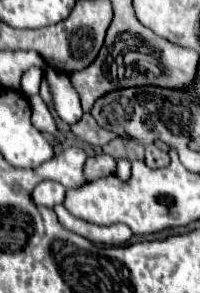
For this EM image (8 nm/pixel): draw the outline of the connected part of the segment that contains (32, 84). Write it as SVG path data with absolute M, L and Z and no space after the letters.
M31 67L23 73L21 77L21 87L25 93L29 95L37 95L39 93L39 85L41 85L41 79L43 79L43 71L39 67Z

